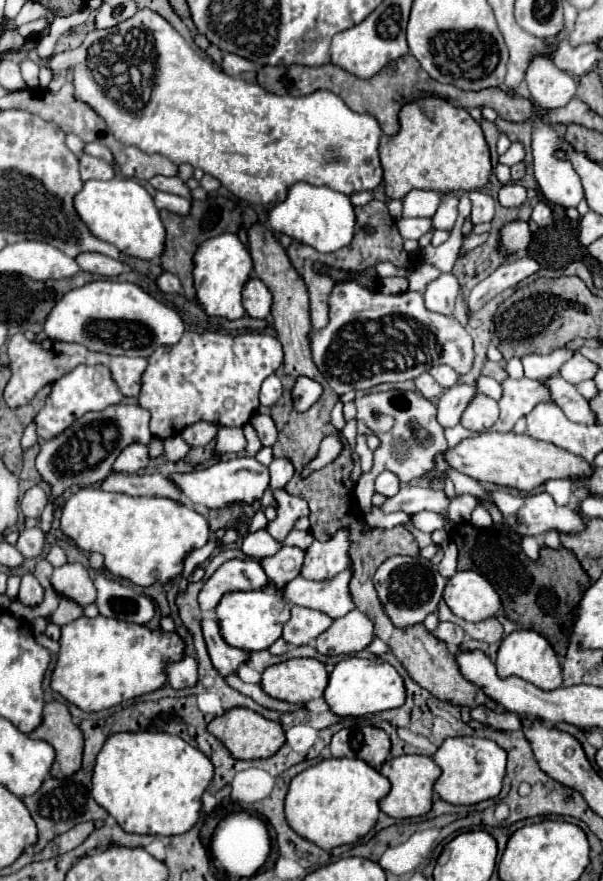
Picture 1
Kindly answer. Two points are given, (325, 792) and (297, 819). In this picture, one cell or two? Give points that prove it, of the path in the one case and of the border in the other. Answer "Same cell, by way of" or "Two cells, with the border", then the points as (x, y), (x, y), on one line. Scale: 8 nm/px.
Same cell, by way of (310, 801)

